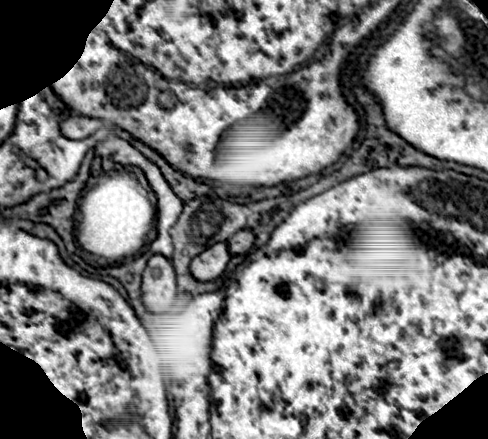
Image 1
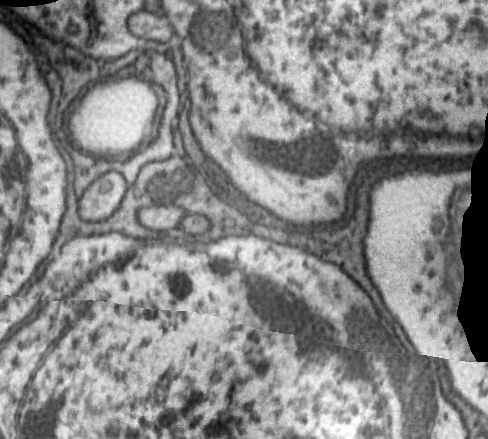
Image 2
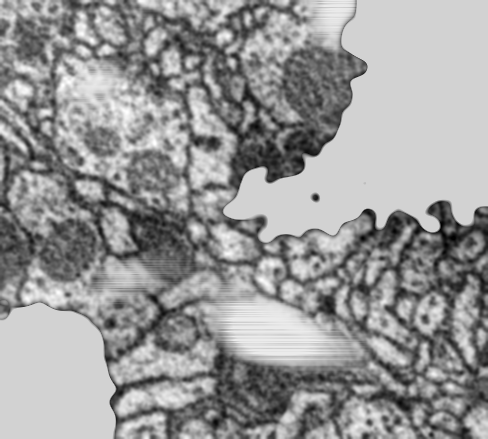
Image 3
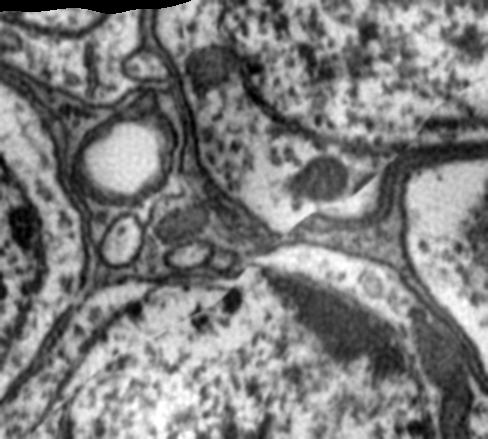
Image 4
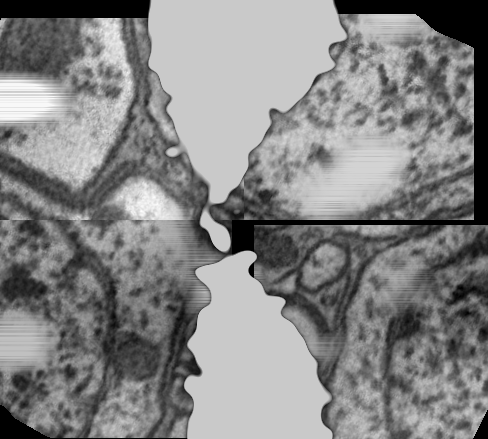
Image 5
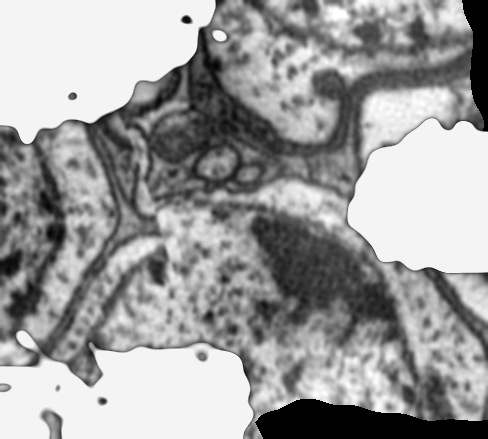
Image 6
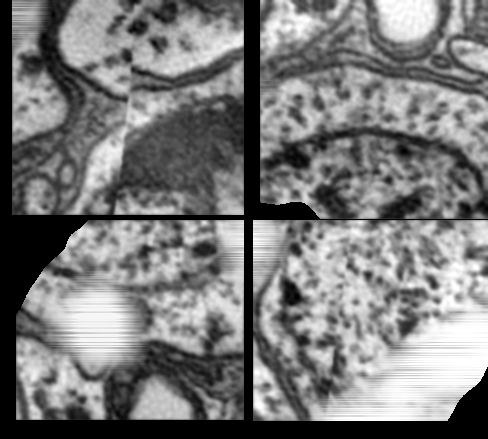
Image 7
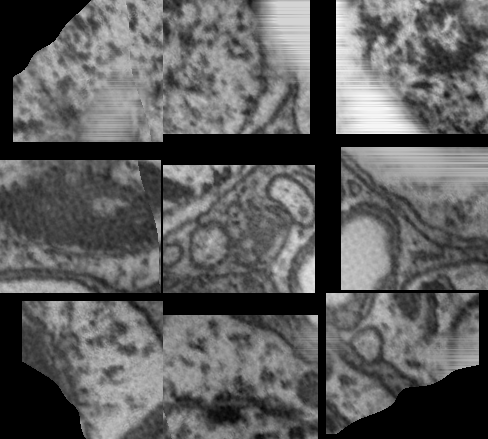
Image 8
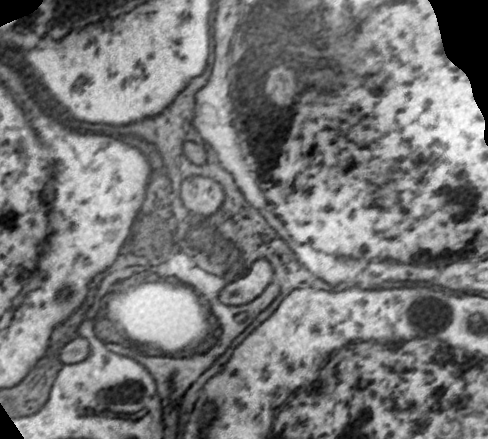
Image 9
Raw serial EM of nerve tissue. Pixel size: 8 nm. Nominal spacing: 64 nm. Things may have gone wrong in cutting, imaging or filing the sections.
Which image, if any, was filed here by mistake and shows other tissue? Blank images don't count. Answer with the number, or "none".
3

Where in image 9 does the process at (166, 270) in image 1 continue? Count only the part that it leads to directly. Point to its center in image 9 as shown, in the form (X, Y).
(253, 283)

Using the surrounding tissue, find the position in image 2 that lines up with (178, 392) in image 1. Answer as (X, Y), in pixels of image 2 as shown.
(35, 289)

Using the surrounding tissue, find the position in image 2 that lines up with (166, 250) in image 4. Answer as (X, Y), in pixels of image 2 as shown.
(153, 208)

